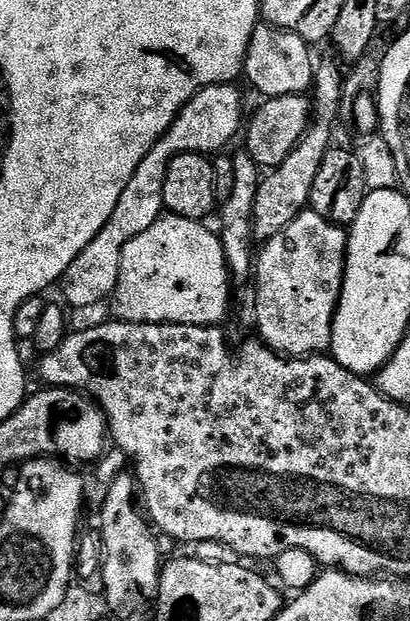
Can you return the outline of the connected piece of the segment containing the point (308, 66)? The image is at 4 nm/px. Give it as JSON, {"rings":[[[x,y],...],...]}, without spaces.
{"rings":[[[259,24],[253,29],[251,44],[247,48],[247,56],[243,59],[243,74],[255,89],[265,98],[278,98],[292,94],[305,94],[312,87],[315,58],[309,55],[310,43],[305,42],[295,32],[280,30],[278,26]]]}

